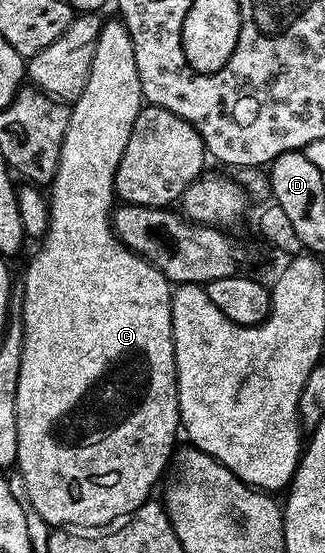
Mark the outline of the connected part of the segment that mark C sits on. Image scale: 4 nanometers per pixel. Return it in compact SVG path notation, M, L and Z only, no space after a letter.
M119 20L113 22L105 21L100 27L100 39L96 45L96 55L92 61L92 71L88 73L86 80L86 88L82 88L82 96L78 96L71 103L70 109L72 115L68 121L66 128L66 136L62 140L62 148L60 149L60 159L58 160L58 168L56 175L53 176L50 183L50 197L48 198L48 230L44 233L42 241L39 243L40 251L33 256L28 262L28 271L24 274L24 311L22 317L24 320L24 347L20 355L22 356L22 368L18 372L18 388L16 389L16 399L18 400L18 456L16 457L16 466L20 470L20 478L24 481L24 494L27 505L30 507L31 513L36 514L44 522L49 522L52 528L80 528L76 526L104 526L100 528L108 528L113 524L119 523L121 520L127 519L136 513L136 509L144 505L153 497L152 489L156 486L156 481L160 478L160 473L164 469L169 469L170 459L174 454L176 442L176 430L181 429L180 425L180 395L176 393L176 357L174 356L174 344L172 343L172 291L173 283L168 281L168 277L164 275L157 266L153 266L147 258L135 254L133 250L122 245L120 239L117 238L115 230L112 228L111 213L114 209L114 191L116 188L116 173L118 172L118 164L122 160L122 152L126 152L126 144L130 140L130 132L134 128L134 120L138 116L138 112L142 109L142 95L140 93L140 81L138 80L138 64L134 60L135 45L130 40L128 29L124 27L124 23Z

